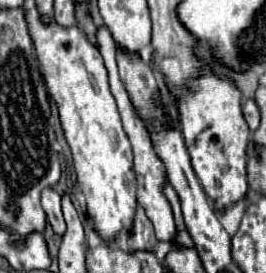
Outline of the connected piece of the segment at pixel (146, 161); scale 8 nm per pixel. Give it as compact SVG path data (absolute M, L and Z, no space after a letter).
M101 25L97 27L97 45L99 45L99 51L105 59L105 67L109 71L109 83L111 83L111 93L115 95L117 99L117 107L119 107L119 113L121 113L121 121L123 121L123 129L133 145L133 155L135 155L135 175L137 175L137 203L145 207L145 213L147 217L151 219L151 223L155 225L155 235L159 241L173 241L175 239L175 223L173 223L173 211L171 211L171 205L163 193L165 185L169 183L167 181L167 173L163 169L163 161L159 161L153 145L151 145L151 137L149 137L149 131L147 127L143 125L143 121L139 121L139 113L135 113L135 105L131 105L131 97L123 85L123 81L119 79L119 73L117 73L117 63L115 63L115 41L111 37L111 31Z

